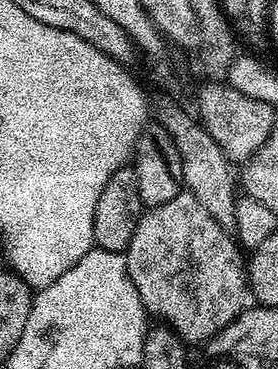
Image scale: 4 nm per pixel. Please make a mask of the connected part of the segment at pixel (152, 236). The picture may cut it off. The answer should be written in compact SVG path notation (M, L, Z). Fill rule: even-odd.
M181 191L172 201L166 201L162 205L149 207L143 212L141 218L137 221L135 232L132 233L132 240L130 240L124 252L125 263L128 265L128 275L131 277L133 285L135 285L137 293L140 294L147 314L150 314L153 318L154 316L160 318L157 320L160 320L170 330L174 331L178 335L178 338L187 345L193 345L193 343L205 345L209 343L210 338L217 331L223 331L234 320L235 316L243 310L245 304L244 295L246 299L246 267L243 257L242 259L240 257L241 250L237 242L233 239L233 236L228 231L226 233L212 215L213 212L202 205L200 201L196 201L193 194L189 191Z

